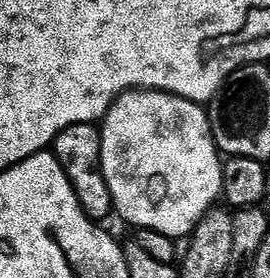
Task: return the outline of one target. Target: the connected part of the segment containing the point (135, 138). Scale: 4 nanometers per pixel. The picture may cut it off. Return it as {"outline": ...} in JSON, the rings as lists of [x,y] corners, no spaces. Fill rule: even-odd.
{"outline":[[[132,90],[126,92],[123,96],[120,96],[119,99],[115,101],[115,105],[112,106],[109,111],[107,111],[107,115],[101,124],[101,131],[103,133],[103,173],[107,178],[107,185],[111,191],[111,203],[113,205],[114,211],[116,213],[120,212],[120,214],[123,215],[129,223],[136,224],[136,229],[146,230],[149,232],[160,232],[166,236],[173,236],[176,238],[182,238],[182,236],[184,236],[184,238],[190,237],[192,233],[194,233],[195,228],[203,221],[204,216],[206,216],[208,212],[212,211],[212,209],[216,207],[215,199],[220,199],[220,197],[223,196],[224,161],[221,159],[219,145],[216,144],[215,137],[211,131],[211,121],[209,119],[208,113],[206,111],[203,113],[203,111],[204,109],[200,107],[200,105],[196,104],[194,100],[182,100],[180,96],[173,96],[170,92],[153,92],[150,90]]]}

